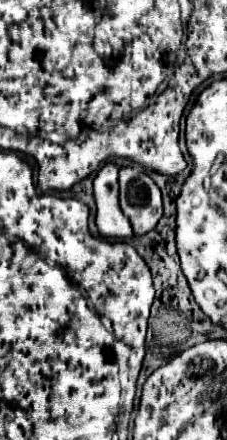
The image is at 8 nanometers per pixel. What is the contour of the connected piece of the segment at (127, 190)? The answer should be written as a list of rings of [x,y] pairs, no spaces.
[[[138,167],[120,169],[120,207],[130,219],[136,235],[152,231],[162,217],[160,187]]]

